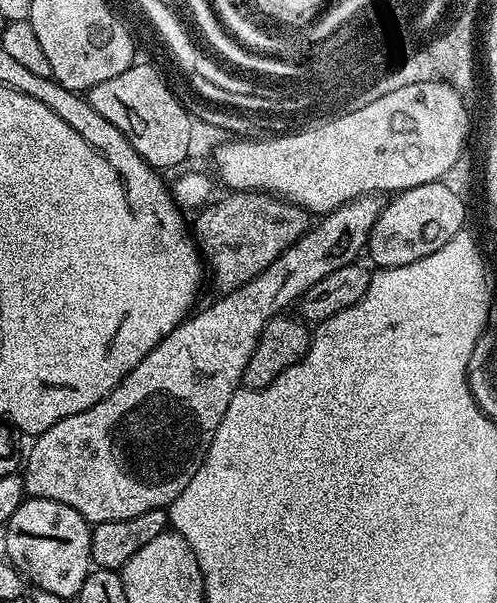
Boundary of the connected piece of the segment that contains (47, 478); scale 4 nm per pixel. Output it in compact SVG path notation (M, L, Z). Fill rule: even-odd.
M370 195L357 197L353 201L348 201L345 205L340 205L337 209L332 209L329 213L324 214L318 220L321 221L318 225L316 222L295 244L287 247L287 251L283 251L283 255L279 255L279 259L275 259L275 263L271 263L262 273L255 275L255 279L243 283L239 288L232 289L229 293L220 294L214 305L209 305L206 309L198 308L196 312L186 317L181 325L175 327L175 331L167 334L107 396L99 399L99 403L87 407L87 411L79 411L79 415L67 415L63 419L59 419L59 423L47 427L47 431L36 434L34 441L37 442L30 447L29 458L23 461L26 496L39 499L55 499L55 503L67 503L67 507L75 507L75 511L79 511L79 515L83 515L83 519L88 521L90 526L107 523L108 521L118 521L119 519L135 519L135 515L143 515L143 511L165 509L172 505L174 499L179 495L179 491L183 491L183 487L187 487L187 483L191 483L191 475L195 475L195 471L199 471L199 467L207 455L207 447L211 447L211 439L215 439L215 427L219 427L219 422L227 412L231 399L236 395L238 389L242 388L243 367L247 367L247 359L251 359L251 351L255 351L255 343L259 339L263 327L267 327L267 323L272 317L284 314L288 310L285 308L292 301L293 304L300 302L301 296L311 287L315 287L315 283L319 283L319 279L331 275L331 271L339 271L339 267L354 264L360 258L357 256L360 253L362 256L366 252L369 236L375 227L375 219L380 215L382 208L382 198L377 195Z

